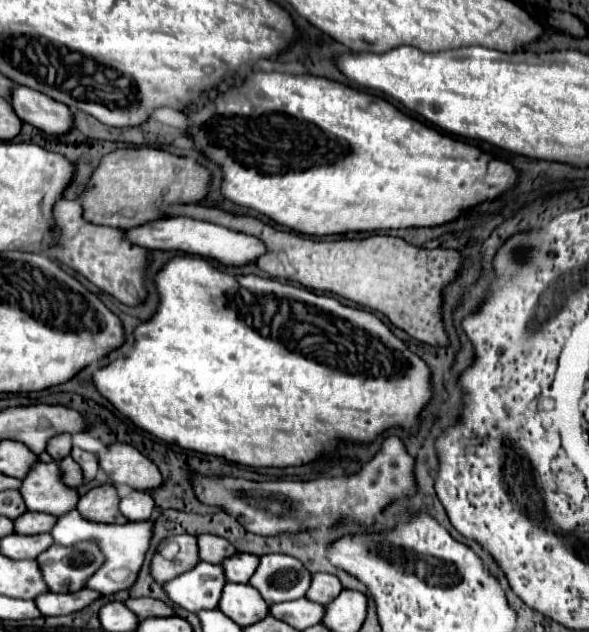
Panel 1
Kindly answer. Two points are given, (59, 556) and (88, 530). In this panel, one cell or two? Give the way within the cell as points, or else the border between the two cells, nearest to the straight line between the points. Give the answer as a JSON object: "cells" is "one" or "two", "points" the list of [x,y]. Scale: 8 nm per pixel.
{"cells":"two","points":[[53,544],[71,547],[77,546],[78,543],[90,542],[93,546],[97,546],[97,550],[100,550],[103,555]]}

